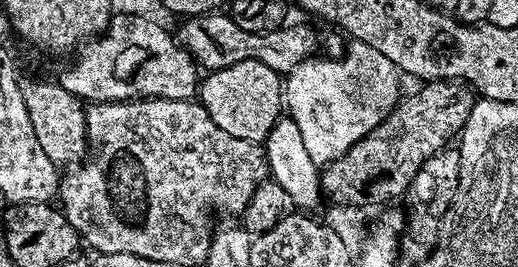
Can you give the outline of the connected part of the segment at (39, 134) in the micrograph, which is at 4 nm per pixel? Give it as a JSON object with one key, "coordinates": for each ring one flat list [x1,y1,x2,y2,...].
{"coordinates":[[21,75,19,81,26,114,30,114,30,126,34,126,34,138,38,138,38,146,42,146,46,158,57,166,79,165,88,151,85,101,70,94,70,90,63,88,55,79,35,80,32,76]]}

